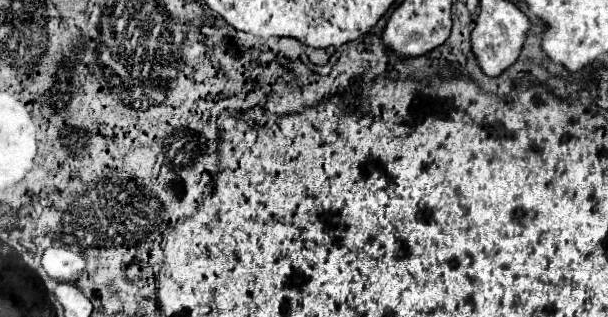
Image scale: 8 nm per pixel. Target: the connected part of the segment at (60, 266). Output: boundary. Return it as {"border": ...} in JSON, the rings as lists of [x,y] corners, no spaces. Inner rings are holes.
{"border":[[[47,248],[41,258],[41,266],[55,280],[75,282],[85,268],[85,258],[67,248]]]}

